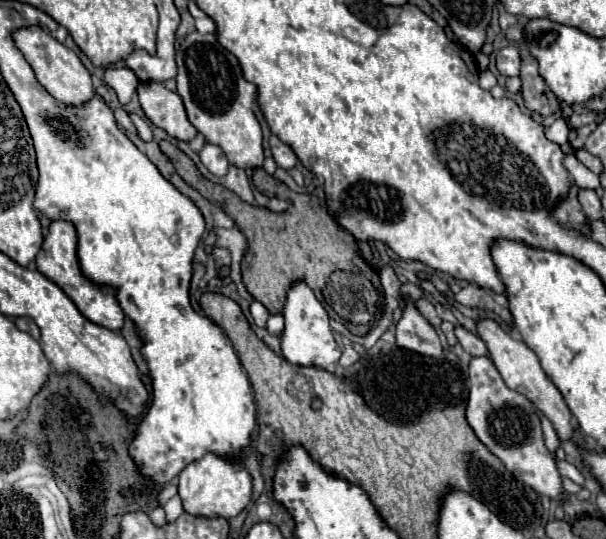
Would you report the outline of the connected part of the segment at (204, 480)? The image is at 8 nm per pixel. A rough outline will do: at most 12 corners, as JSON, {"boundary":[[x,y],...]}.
{"boundary":[[190,463],[178,497],[190,515],[234,519],[252,495],[242,463]]}

